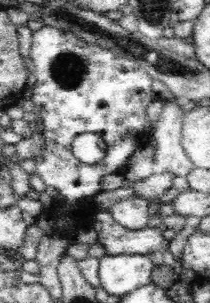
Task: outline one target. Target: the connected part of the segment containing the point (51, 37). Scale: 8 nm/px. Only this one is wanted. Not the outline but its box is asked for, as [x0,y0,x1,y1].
[29,25,157,200]

